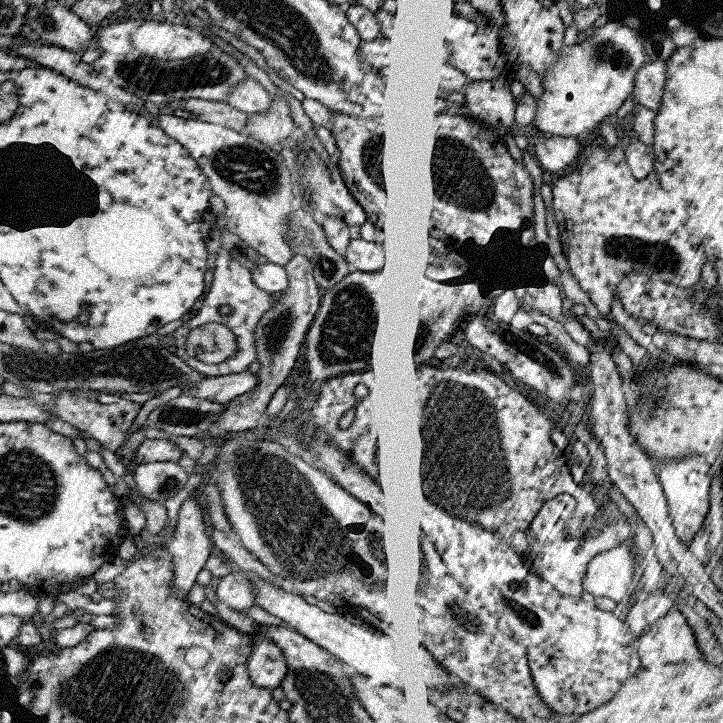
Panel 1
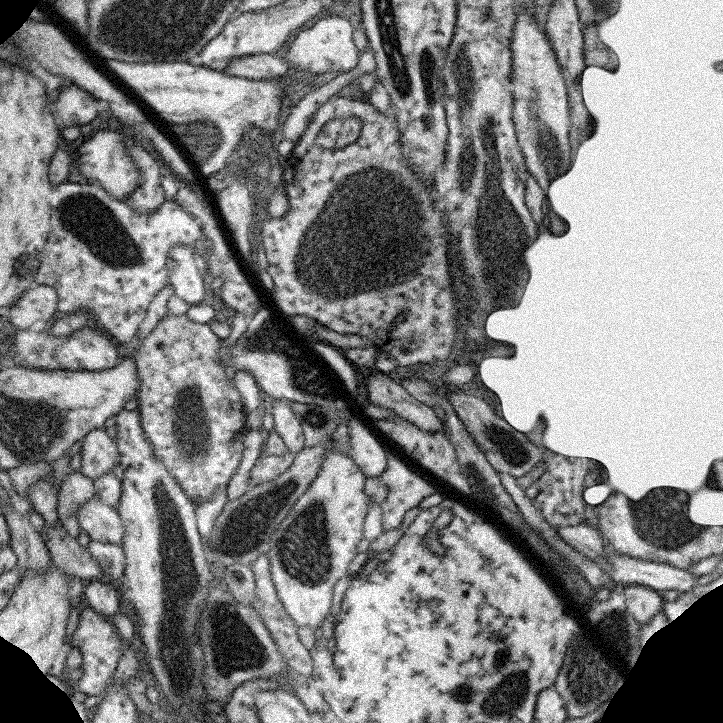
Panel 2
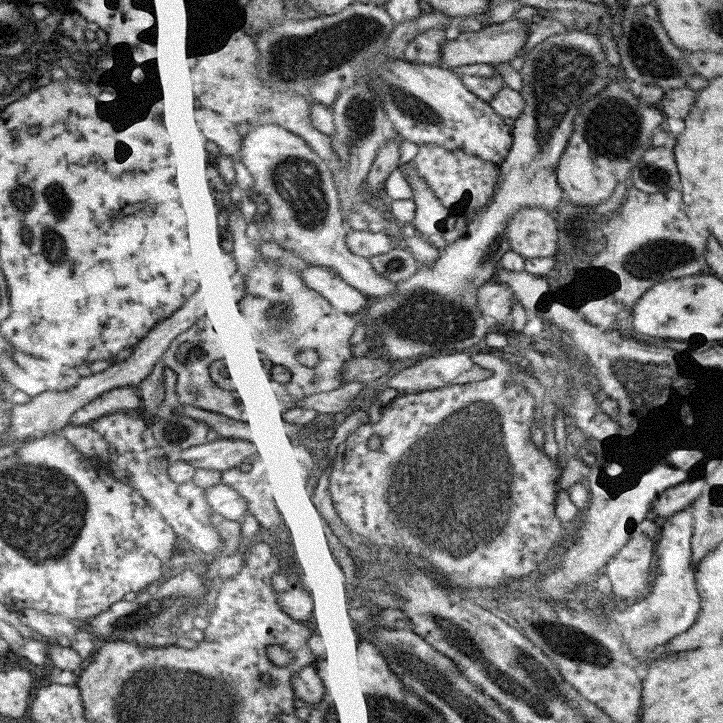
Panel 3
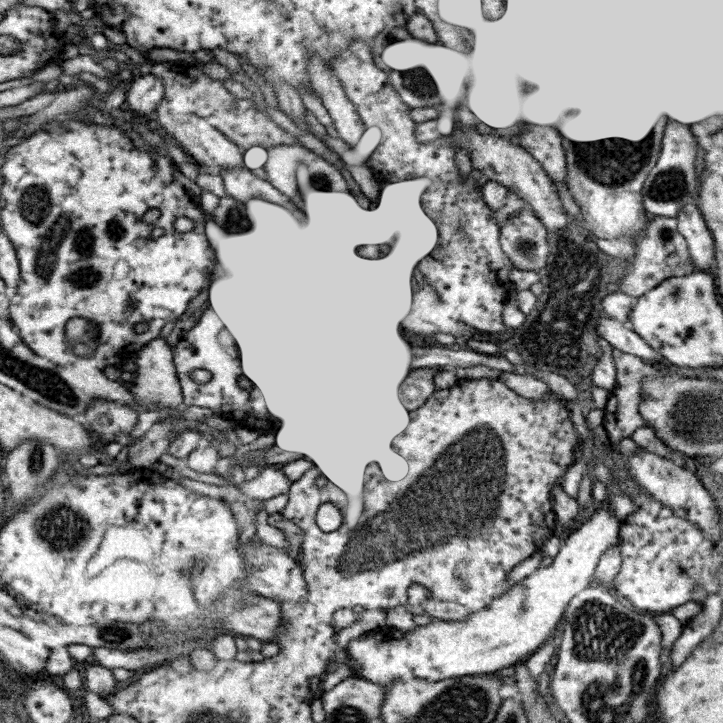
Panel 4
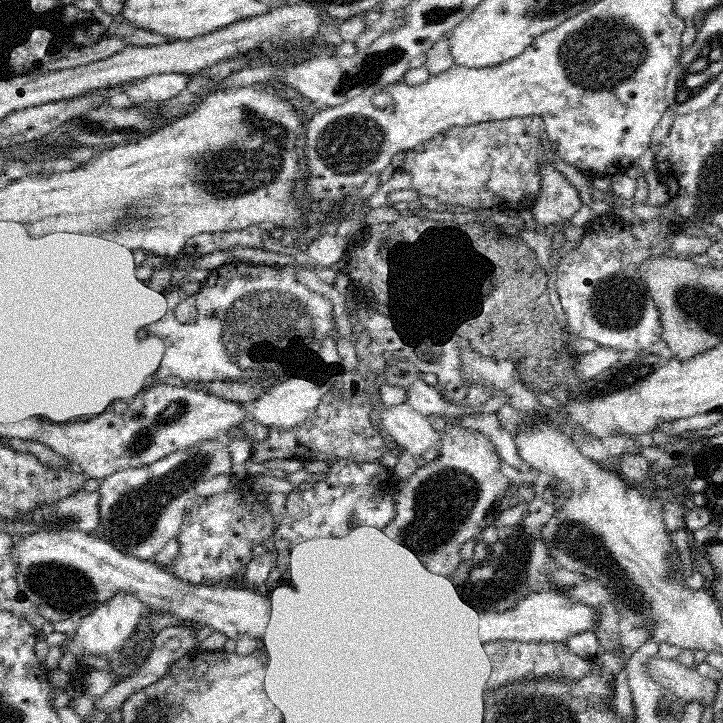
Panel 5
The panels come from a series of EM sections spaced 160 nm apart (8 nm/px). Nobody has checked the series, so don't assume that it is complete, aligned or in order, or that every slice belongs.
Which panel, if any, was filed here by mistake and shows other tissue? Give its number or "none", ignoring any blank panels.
5

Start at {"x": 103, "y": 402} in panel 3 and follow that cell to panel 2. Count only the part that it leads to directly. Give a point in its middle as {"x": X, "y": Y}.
{"x": 581, "y": 535}

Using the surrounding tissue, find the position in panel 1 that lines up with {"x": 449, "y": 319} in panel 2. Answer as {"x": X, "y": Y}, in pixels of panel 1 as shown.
{"x": 313, "y": 468}

